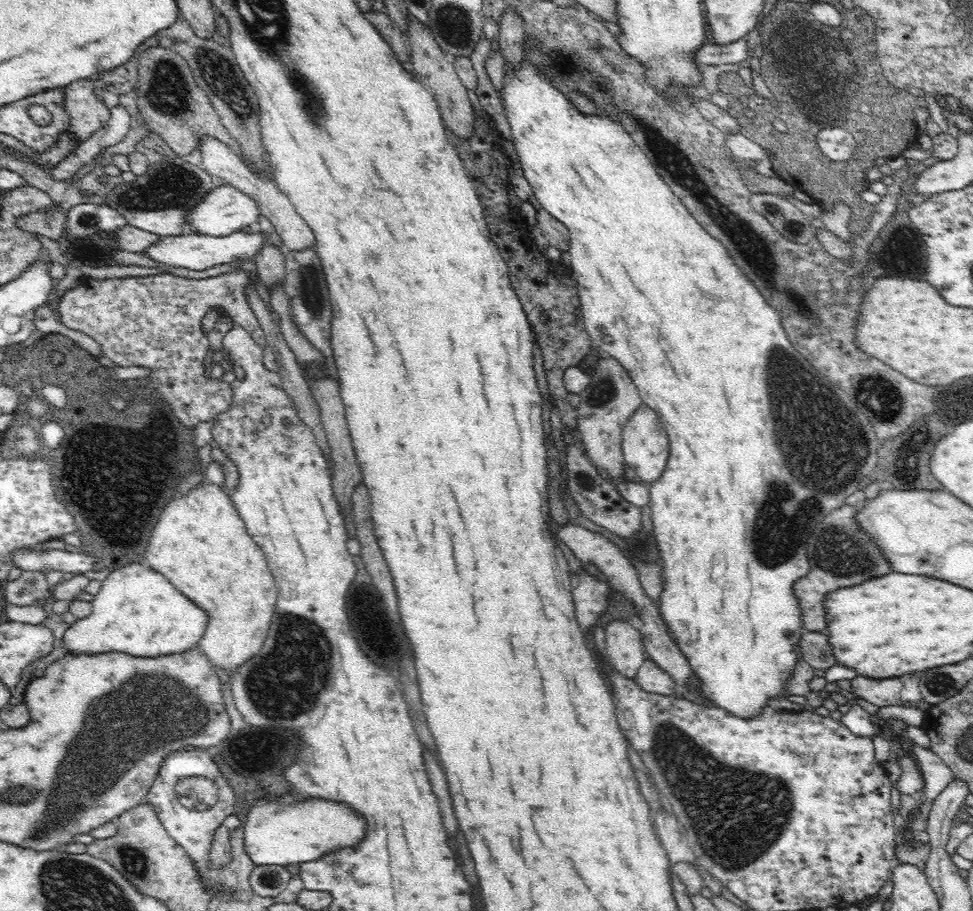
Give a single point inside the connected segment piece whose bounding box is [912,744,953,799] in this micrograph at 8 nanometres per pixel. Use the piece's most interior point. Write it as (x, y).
(937, 775)

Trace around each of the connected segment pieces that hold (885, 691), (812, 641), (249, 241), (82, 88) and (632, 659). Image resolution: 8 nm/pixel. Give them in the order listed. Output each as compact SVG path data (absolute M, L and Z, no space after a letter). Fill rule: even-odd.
M856 673L853 679L850 679L852 692L867 702L878 706L878 708L886 708L889 706L901 707L904 699L900 697L902 682L898 677L890 677L888 679L874 679L864 677L860 673Z
M803 630L799 638L801 658L814 669L826 670L837 663L828 637L824 632Z
M259 228L232 231L229 235L220 237L204 235L204 233L188 233L182 234L182 236L160 237L154 246L145 250L145 254L150 256L151 259L164 262L164 264L200 270L200 268L208 268L212 264L251 259L269 241L268 233Z
M78 80L61 88L65 94L63 110L69 114L69 132L80 139L89 139L109 121L109 108L104 105L94 84Z
M614 620L606 624L604 654L616 671L628 679L634 679L638 667L648 659L643 638L630 622Z

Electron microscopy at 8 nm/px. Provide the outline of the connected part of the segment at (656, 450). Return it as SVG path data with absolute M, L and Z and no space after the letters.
M642 404L628 418L628 422L624 423L622 428L620 451L622 451L622 459L625 464L630 466L638 478L645 481L646 484L649 481L658 480L662 471L667 467L666 463L670 456L670 442L668 442L668 435L664 431L662 422L658 419L658 414L649 406Z

